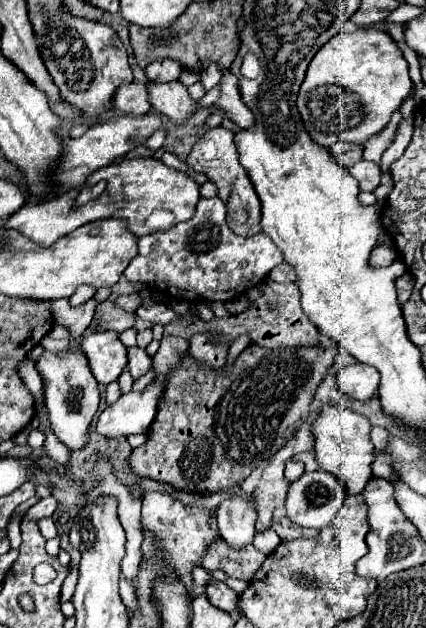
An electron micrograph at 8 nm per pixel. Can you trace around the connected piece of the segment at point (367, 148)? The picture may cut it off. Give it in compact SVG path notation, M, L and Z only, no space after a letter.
M396 110L396 114L392 114L392 120L390 120L388 128L382 134L378 134L376 138L372 136L372 138L368 138L364 142L364 160L376 162L376 164L380 162L380 156L390 146L390 142L394 138L394 132L396 132L396 126L398 126L400 120L402 120L402 114L400 114L400 110Z

